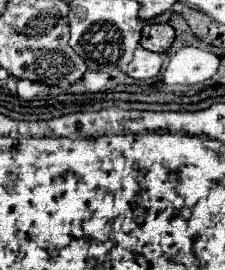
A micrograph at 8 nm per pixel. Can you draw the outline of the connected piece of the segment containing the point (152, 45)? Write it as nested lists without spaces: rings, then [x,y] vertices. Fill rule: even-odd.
[[[146,23],[142,27],[142,37],[140,45],[148,51],[164,53],[170,49],[174,41],[174,29],[170,25],[160,25],[160,23]]]

